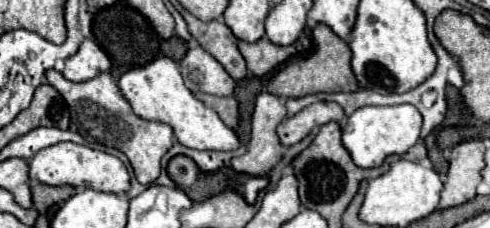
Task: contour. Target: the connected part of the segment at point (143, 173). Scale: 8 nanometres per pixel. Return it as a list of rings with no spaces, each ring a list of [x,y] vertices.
[[[48,70],[46,80],[50,86],[54,86],[62,98],[70,106],[72,122],[78,126],[78,132],[90,142],[90,144],[104,144],[110,148],[118,148],[124,152],[134,168],[134,176],[140,184],[152,184],[160,176],[160,160],[164,152],[174,144],[174,132],[168,124],[162,122],[150,122],[140,116],[136,116],[130,108],[130,104],[124,100],[124,96],[118,90],[118,84],[108,72],[102,72],[86,82],[70,82],[60,72]]]

